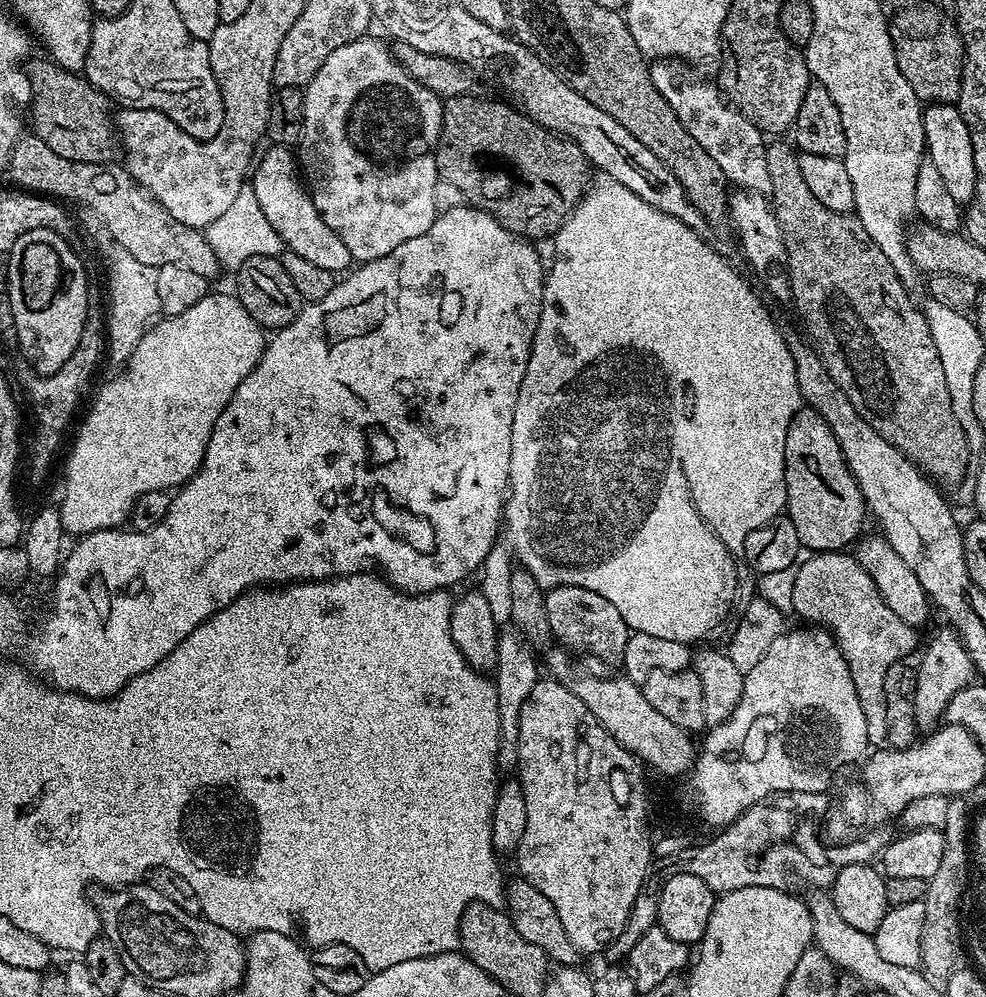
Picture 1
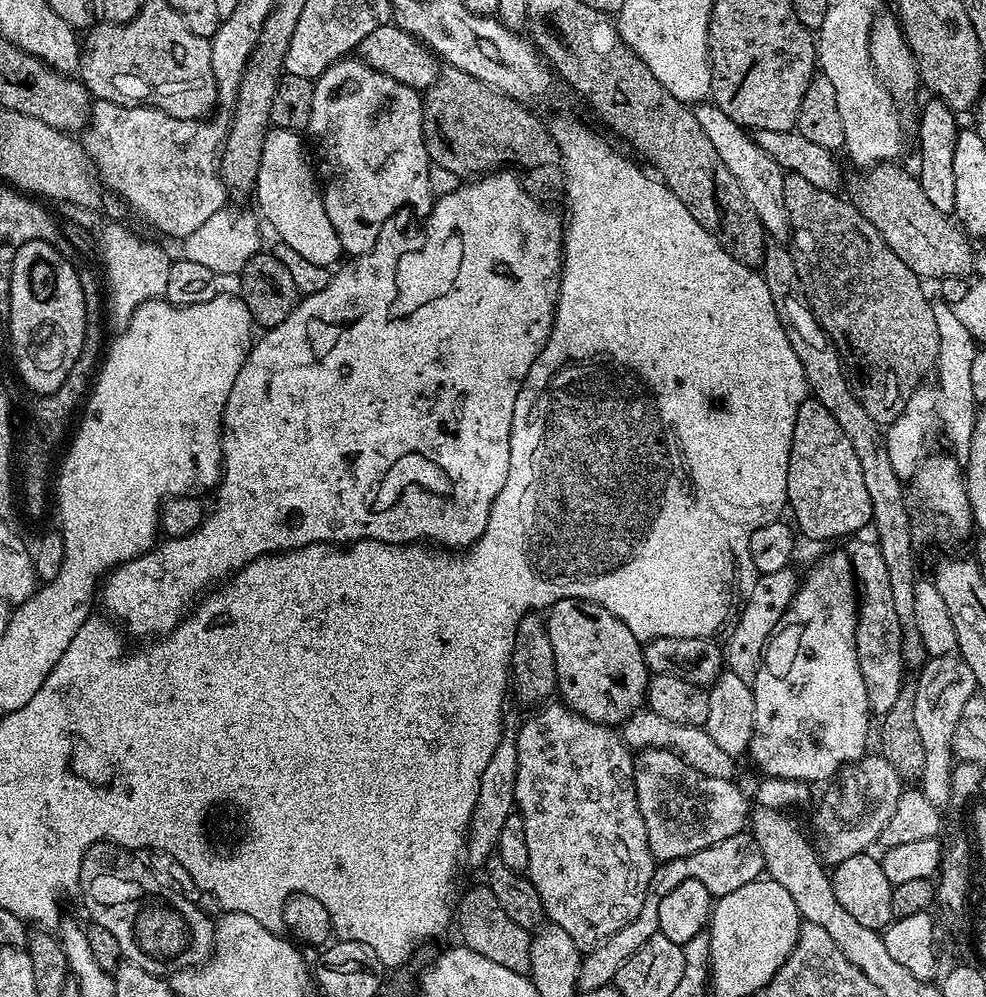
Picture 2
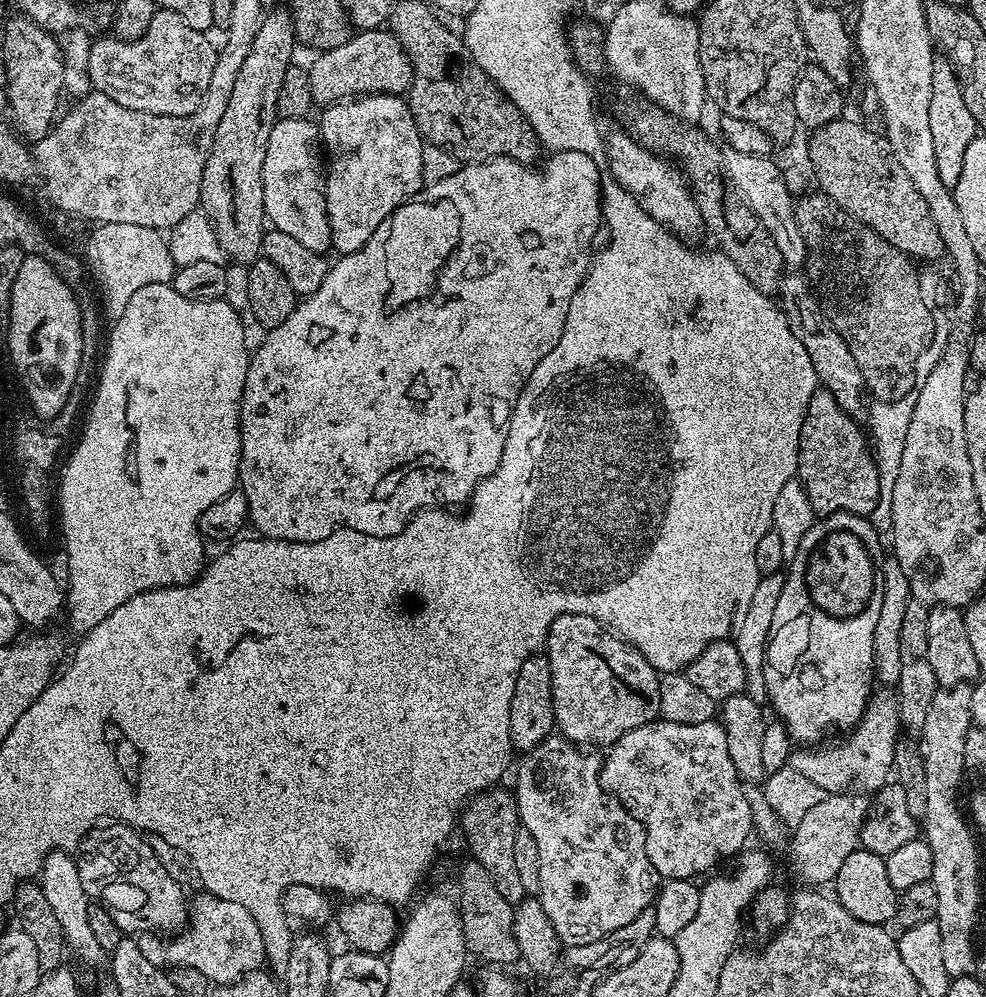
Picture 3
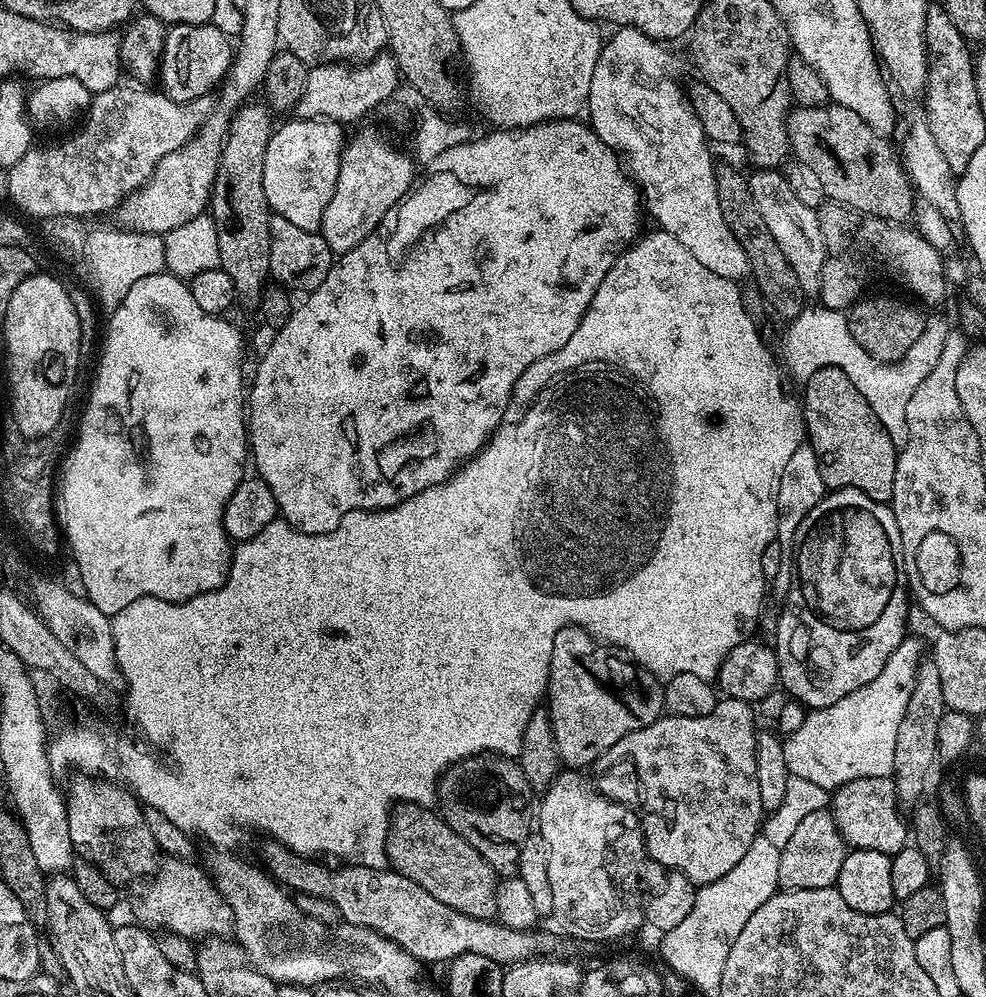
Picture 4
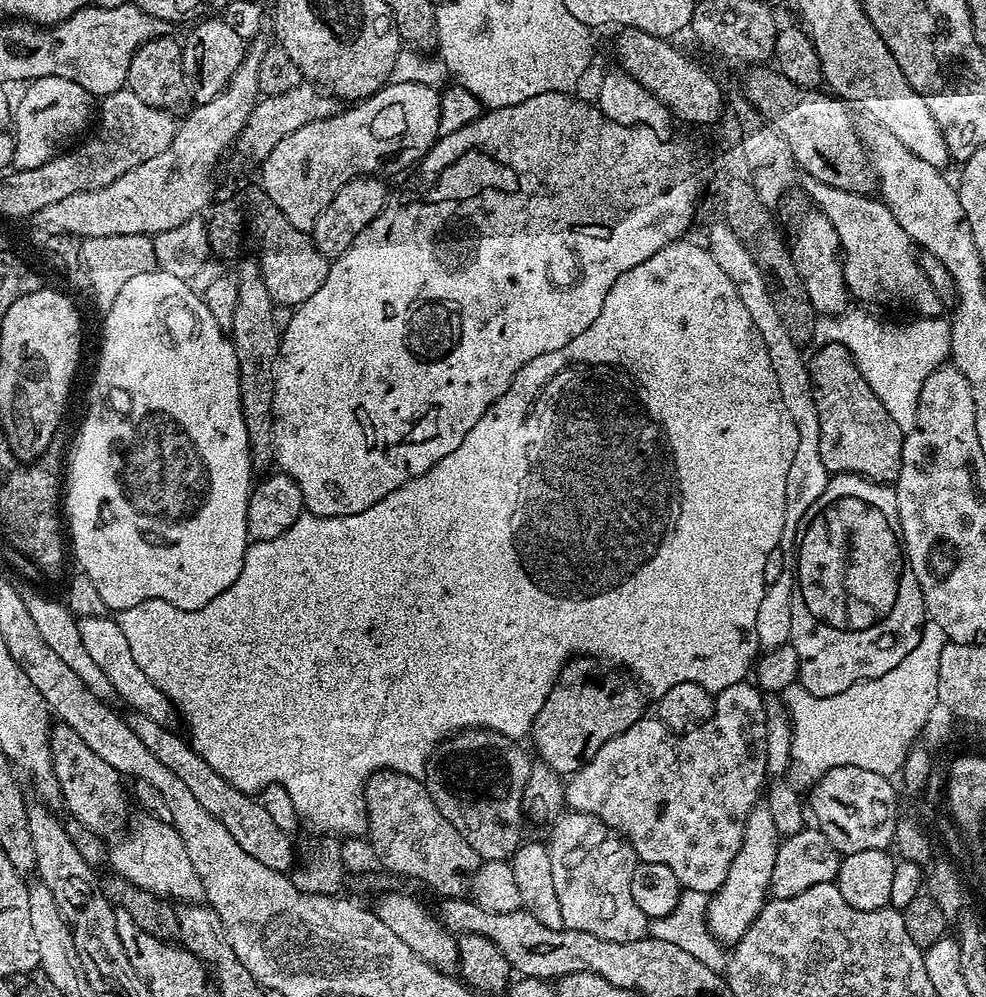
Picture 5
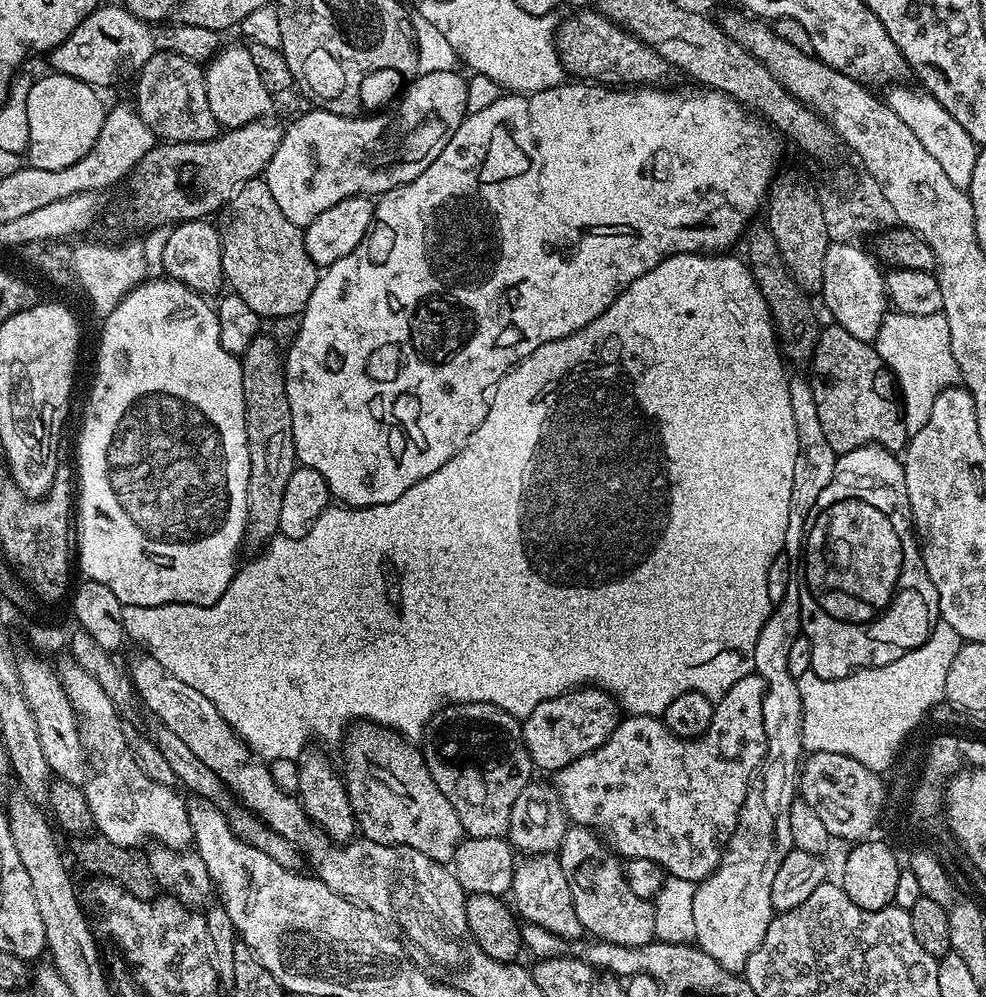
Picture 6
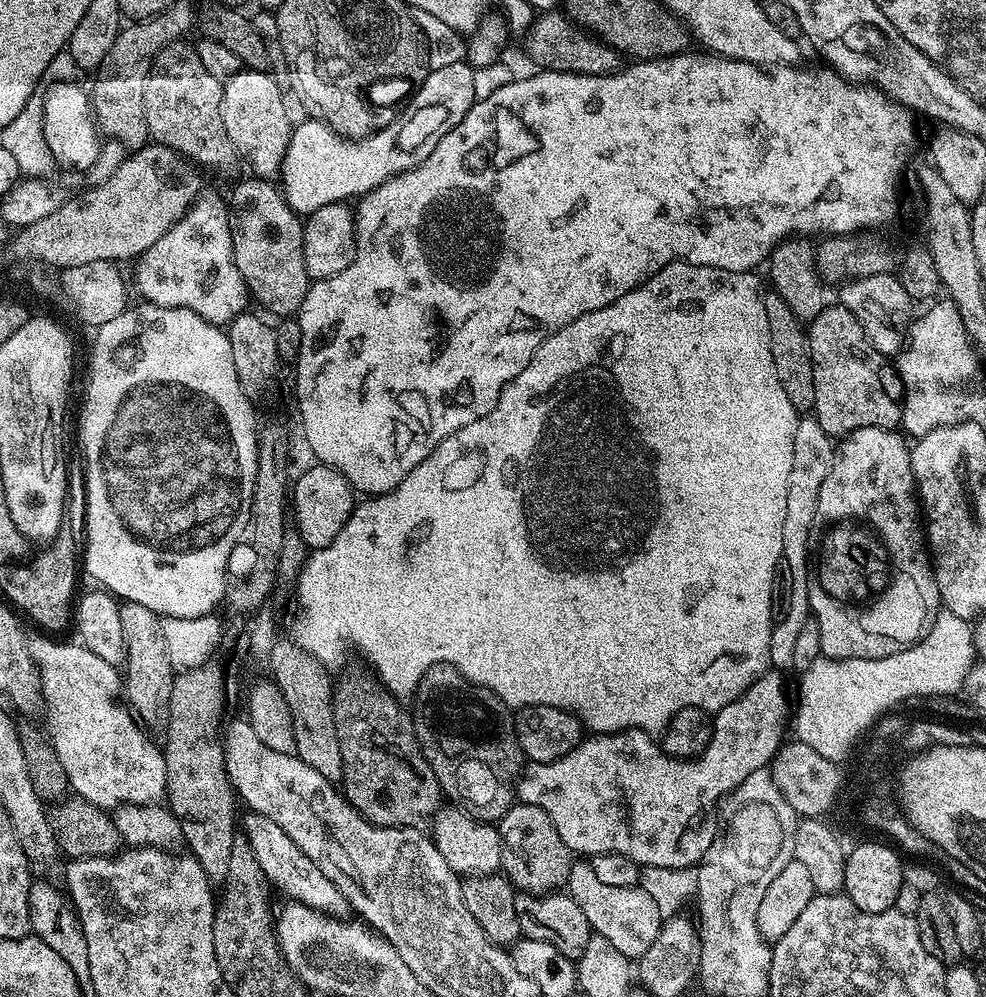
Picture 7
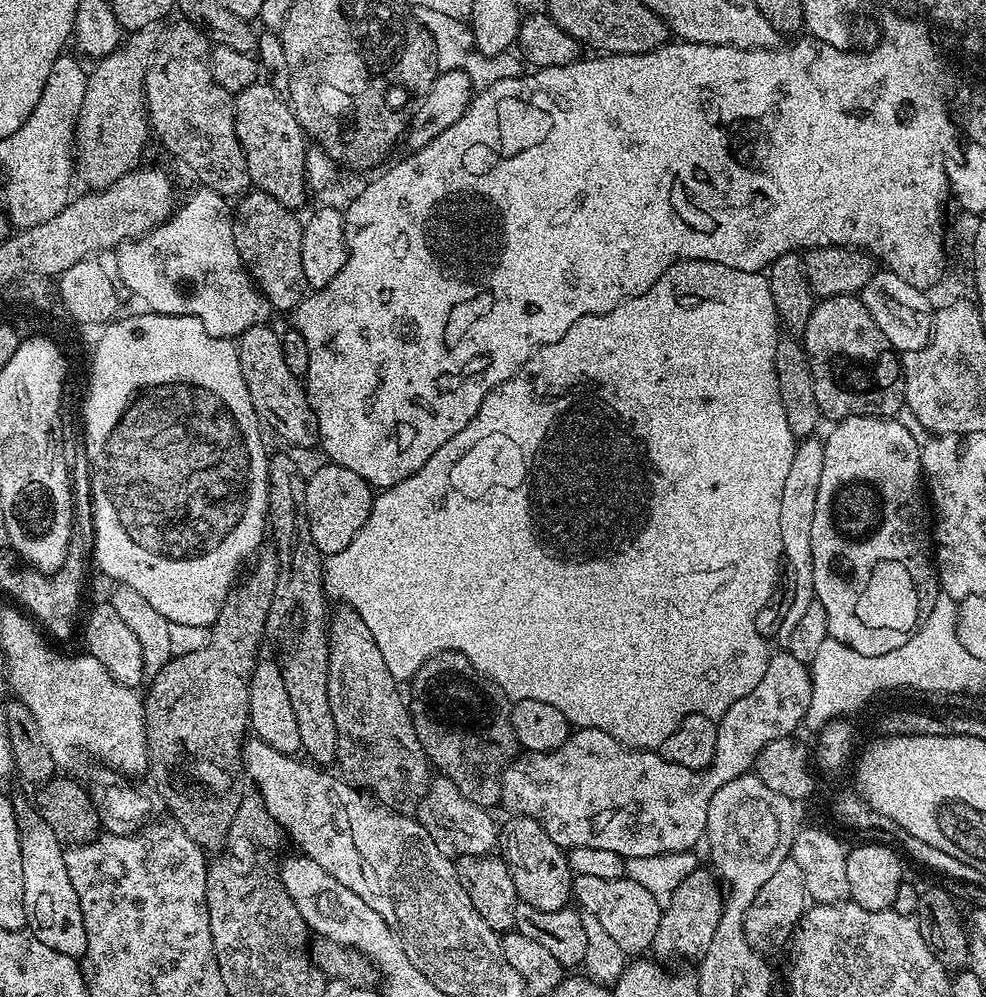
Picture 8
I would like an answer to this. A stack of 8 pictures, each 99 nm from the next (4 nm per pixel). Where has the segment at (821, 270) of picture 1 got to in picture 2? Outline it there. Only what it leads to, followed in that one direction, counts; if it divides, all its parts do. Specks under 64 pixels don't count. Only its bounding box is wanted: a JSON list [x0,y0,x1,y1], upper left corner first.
[784,172,940,426]

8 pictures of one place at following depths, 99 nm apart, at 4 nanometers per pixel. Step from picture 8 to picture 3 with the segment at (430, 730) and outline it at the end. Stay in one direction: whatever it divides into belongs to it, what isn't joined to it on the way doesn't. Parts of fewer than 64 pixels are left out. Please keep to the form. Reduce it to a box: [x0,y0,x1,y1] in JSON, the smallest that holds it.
[458,787,526,906]

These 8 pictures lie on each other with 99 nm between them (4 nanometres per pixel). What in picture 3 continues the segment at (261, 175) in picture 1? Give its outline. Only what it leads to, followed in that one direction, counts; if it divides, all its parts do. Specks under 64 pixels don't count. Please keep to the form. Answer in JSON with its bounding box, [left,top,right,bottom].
[263,118,332,254]

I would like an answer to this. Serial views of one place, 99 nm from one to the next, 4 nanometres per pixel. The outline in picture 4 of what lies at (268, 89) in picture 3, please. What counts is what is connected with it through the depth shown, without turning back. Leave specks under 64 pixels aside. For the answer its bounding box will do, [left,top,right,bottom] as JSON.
[210,103,274,306]

